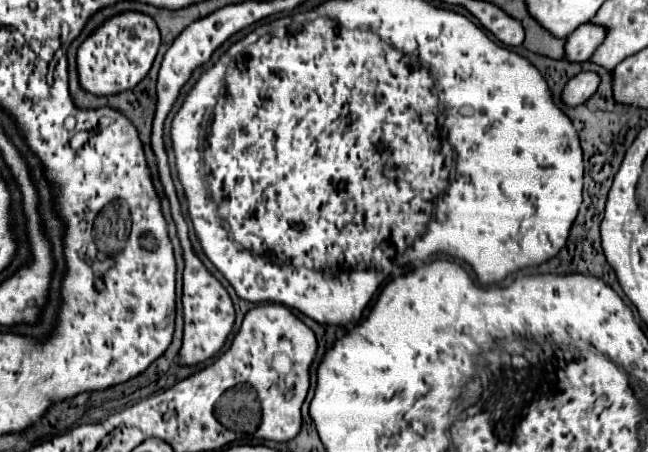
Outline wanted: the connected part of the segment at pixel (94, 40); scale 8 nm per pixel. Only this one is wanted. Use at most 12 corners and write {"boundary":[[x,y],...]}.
{"boundary":[[110,16],[78,48],[82,90],[134,88],[160,48],[152,16]]}

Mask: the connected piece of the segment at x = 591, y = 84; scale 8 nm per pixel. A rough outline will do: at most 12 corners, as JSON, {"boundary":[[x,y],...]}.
{"boundary":[[580,72],[566,84],[562,100],[586,102],[600,84],[598,72]]}

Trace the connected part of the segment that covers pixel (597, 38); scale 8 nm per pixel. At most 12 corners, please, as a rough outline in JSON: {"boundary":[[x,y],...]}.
{"boundary":[[584,22],[566,40],[566,58],[590,60],[602,42],[598,24]]}

